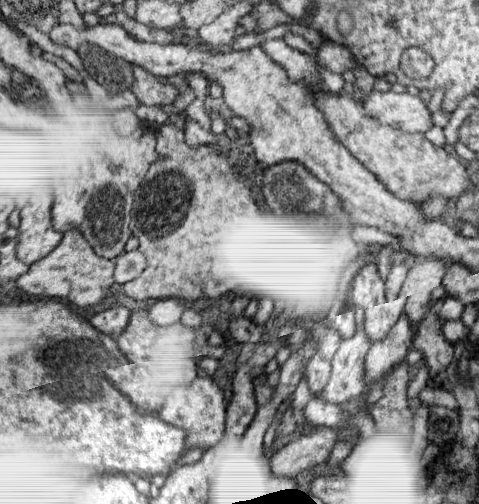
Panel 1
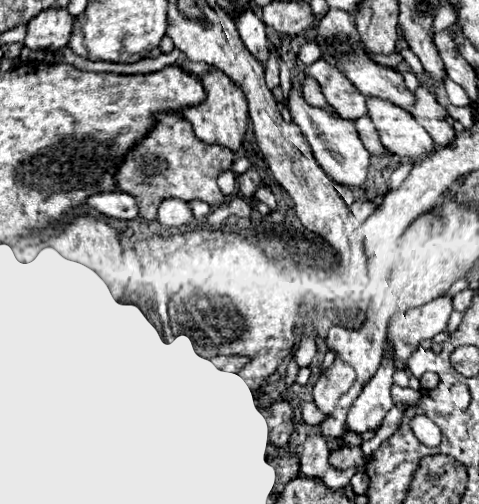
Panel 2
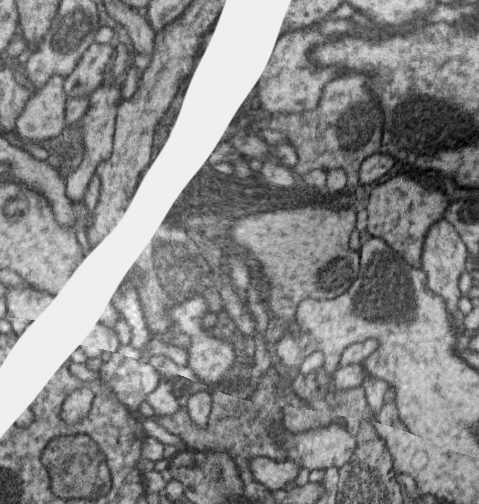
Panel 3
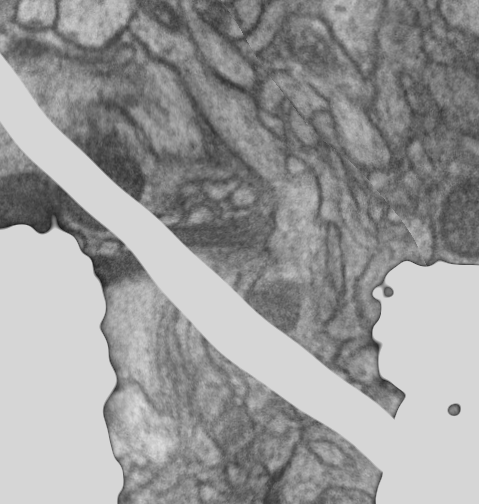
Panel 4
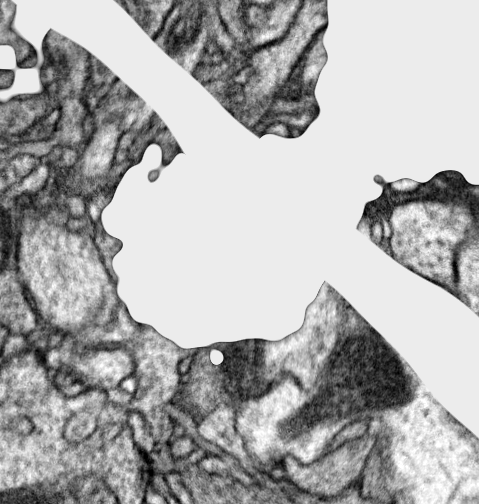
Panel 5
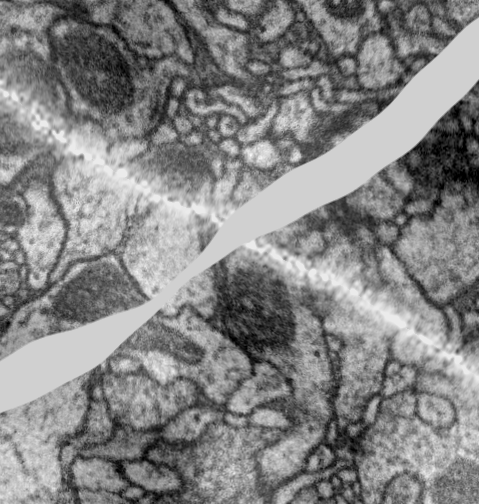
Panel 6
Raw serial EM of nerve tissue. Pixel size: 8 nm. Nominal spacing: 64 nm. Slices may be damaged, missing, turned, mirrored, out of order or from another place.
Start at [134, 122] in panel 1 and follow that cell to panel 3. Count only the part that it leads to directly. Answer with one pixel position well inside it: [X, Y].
[359, 353]

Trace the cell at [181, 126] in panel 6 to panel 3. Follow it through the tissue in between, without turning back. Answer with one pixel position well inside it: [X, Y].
[275, 174]

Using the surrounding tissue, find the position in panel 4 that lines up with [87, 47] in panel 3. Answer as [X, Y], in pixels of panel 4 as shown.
[301, 74]

